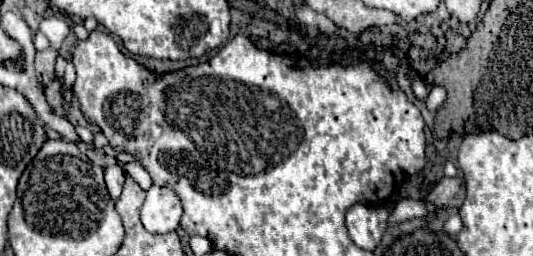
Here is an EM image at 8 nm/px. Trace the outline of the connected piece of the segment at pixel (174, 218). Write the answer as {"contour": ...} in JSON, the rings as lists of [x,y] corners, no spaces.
{"contour":[[[152,186],[140,210],[144,228],[152,234],[166,234],[178,228],[182,218],[182,204],[172,188]]]}

